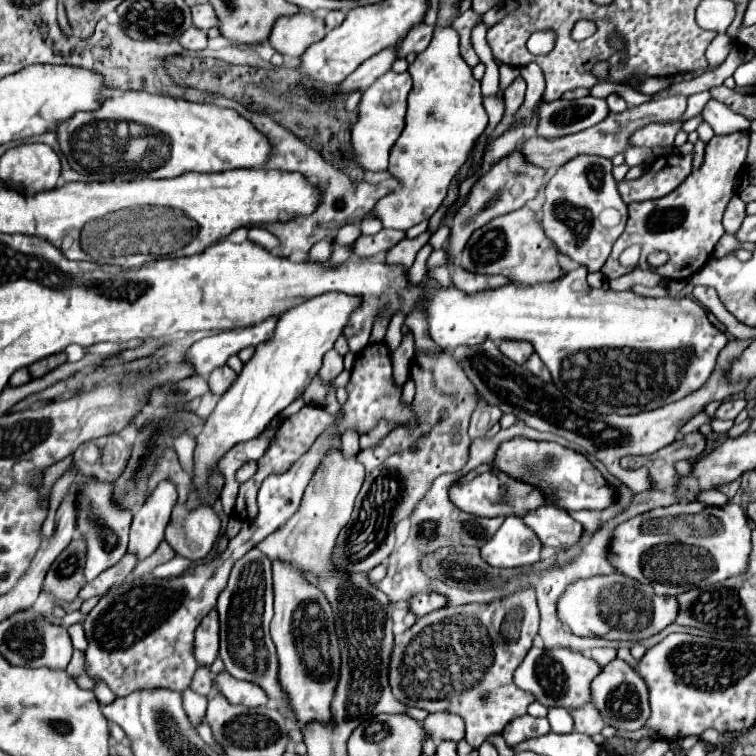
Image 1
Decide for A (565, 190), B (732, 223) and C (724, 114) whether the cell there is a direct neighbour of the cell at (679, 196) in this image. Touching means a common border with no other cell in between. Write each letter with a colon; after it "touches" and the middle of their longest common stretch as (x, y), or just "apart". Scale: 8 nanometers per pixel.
A: touches (617, 238)
B: touches (724, 211)
C: touches (731, 133)

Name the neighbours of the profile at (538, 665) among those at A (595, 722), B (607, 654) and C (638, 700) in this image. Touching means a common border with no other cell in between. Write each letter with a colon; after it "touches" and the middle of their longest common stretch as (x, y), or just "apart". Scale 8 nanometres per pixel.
A: touches (578, 706)
B: touches (596, 661)
C: touches (590, 684)

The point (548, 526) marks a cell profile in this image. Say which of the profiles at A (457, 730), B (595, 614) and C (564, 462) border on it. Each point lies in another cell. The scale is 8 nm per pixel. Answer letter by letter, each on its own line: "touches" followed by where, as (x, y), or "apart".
A: apart
B: apart
C: touches (561, 507)

